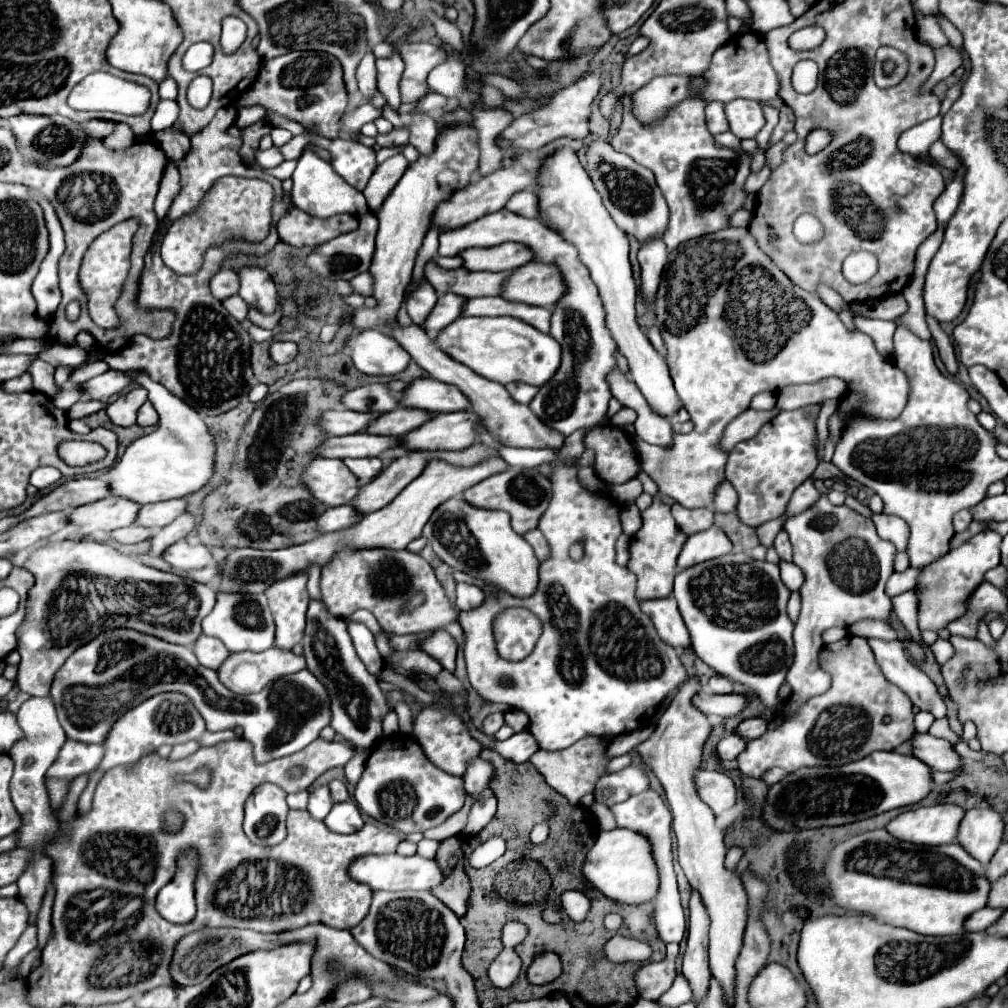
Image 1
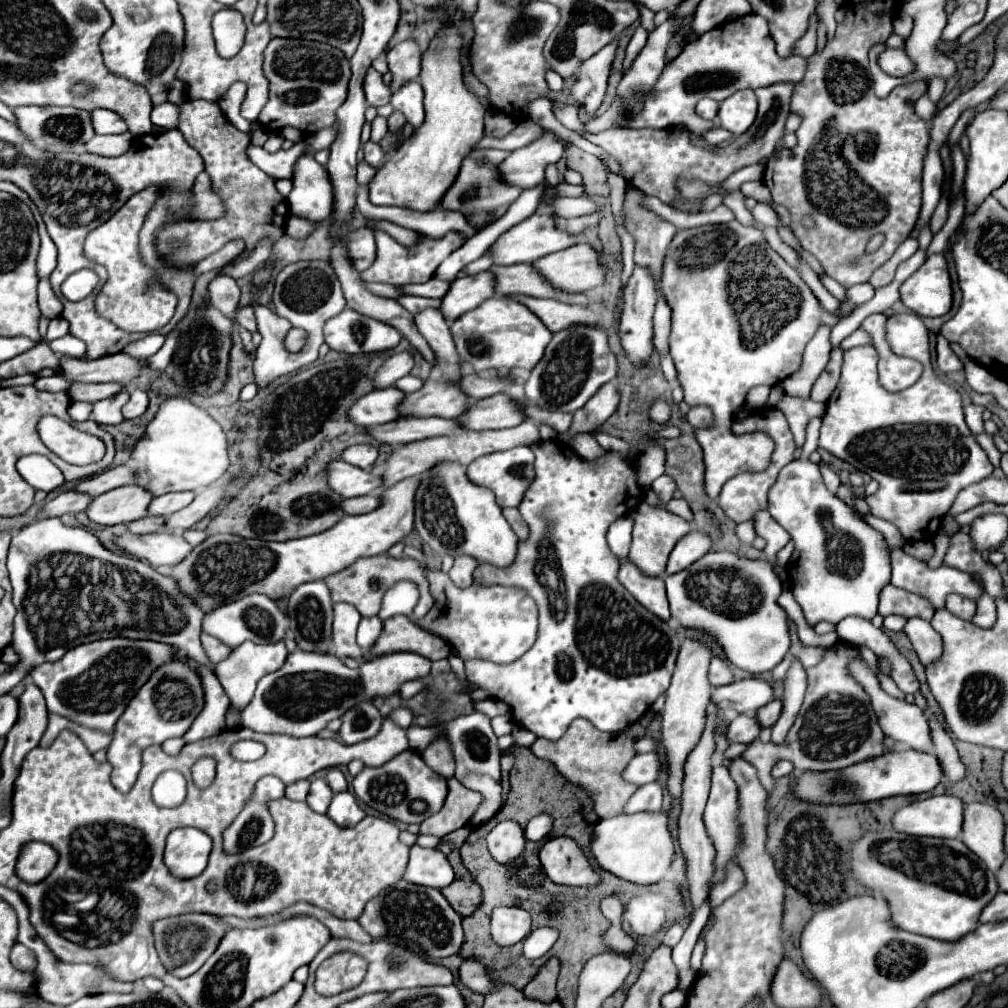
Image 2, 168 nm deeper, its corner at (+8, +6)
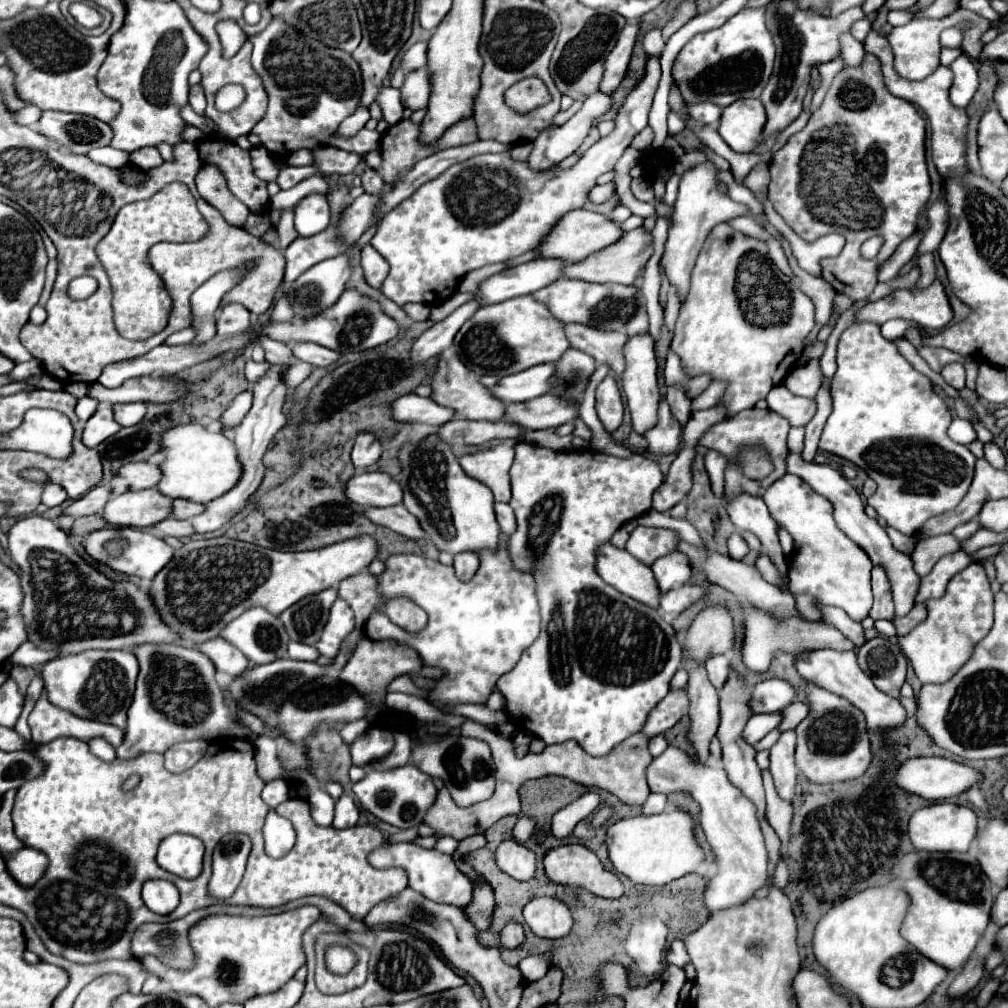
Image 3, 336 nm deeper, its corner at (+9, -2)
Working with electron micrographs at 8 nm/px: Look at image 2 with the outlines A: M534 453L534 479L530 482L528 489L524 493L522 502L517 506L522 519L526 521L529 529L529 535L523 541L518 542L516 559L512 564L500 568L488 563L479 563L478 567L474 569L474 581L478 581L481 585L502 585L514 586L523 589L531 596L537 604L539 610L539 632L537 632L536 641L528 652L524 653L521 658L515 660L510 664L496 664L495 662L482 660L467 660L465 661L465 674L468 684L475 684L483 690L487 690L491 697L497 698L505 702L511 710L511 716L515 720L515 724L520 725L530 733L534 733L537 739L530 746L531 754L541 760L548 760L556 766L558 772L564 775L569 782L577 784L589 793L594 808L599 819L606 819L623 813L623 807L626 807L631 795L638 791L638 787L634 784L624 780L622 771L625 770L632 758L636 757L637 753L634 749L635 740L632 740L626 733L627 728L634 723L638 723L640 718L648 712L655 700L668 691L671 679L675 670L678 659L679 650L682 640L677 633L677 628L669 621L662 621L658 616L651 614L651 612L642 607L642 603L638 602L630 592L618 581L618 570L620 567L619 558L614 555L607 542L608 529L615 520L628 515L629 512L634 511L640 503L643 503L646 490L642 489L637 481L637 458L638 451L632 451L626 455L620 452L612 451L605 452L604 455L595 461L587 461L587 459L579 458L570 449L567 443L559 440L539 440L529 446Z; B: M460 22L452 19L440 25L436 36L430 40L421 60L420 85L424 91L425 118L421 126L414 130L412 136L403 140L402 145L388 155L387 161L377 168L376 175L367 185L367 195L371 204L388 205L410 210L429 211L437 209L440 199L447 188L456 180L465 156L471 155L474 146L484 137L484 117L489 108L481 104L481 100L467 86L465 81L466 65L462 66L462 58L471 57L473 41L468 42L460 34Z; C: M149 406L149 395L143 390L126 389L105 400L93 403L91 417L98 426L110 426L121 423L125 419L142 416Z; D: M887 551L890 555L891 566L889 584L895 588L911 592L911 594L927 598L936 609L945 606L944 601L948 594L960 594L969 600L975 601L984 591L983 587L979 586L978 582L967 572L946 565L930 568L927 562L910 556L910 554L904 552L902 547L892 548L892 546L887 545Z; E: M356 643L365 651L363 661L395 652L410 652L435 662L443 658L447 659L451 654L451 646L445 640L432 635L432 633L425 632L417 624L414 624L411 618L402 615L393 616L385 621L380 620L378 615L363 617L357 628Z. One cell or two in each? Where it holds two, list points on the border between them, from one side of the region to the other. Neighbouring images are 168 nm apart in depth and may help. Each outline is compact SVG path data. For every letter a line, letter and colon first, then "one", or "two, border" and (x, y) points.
A: two, border (626, 729), (618, 732), (601, 731), (584, 717), (578, 717), (555, 740), (537, 737)
B: one
C: two, border (129, 390), (128, 399), (120, 410), (124, 419)
D: one
E: two, border (383, 621), (377, 638), (365, 651)

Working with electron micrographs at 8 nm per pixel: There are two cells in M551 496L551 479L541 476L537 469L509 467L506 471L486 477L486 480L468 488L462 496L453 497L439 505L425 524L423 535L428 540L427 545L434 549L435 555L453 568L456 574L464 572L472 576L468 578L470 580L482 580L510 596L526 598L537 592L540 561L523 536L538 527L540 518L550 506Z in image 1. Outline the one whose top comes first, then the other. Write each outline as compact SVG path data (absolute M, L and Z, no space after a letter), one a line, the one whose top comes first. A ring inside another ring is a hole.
M509 467L506 471L486 477L478 484L468 488L462 495L463 500L474 508L489 511L503 511L509 514L514 532L524 536L538 527L540 518L550 506L552 492L551 479L541 476L535 468Z
M456 496L434 509L423 528L423 535L428 540L427 545L434 549L435 555L453 568L456 574L464 572L472 576L468 578L470 580L482 580L495 586L496 590L502 590L517 598L526 598L537 592L540 561L536 558L534 549L526 543L526 539L514 532L508 513L474 508L474 505L467 504L462 496Z

